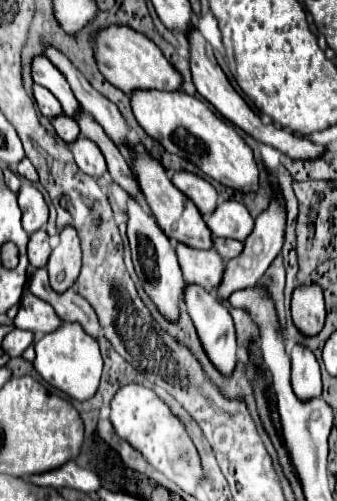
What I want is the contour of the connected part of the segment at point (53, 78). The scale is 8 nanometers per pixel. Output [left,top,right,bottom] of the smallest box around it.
[33,57,81,119]

